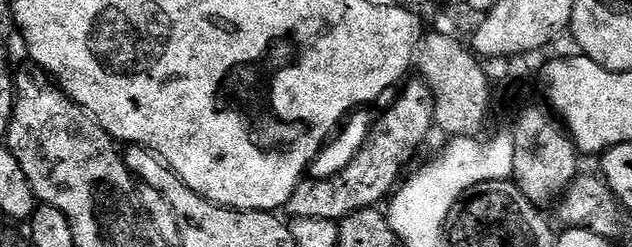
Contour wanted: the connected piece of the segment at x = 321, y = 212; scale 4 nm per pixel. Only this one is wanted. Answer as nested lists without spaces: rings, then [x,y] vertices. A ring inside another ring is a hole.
[[[413,80],[413,84],[403,85],[404,93],[384,113],[379,113],[367,143],[361,146],[354,159],[340,173],[325,180],[301,179],[286,205],[286,212],[292,220],[339,222],[360,210],[383,205],[395,193],[402,180],[400,175],[419,154],[428,135],[434,132],[432,92],[423,80]]]

